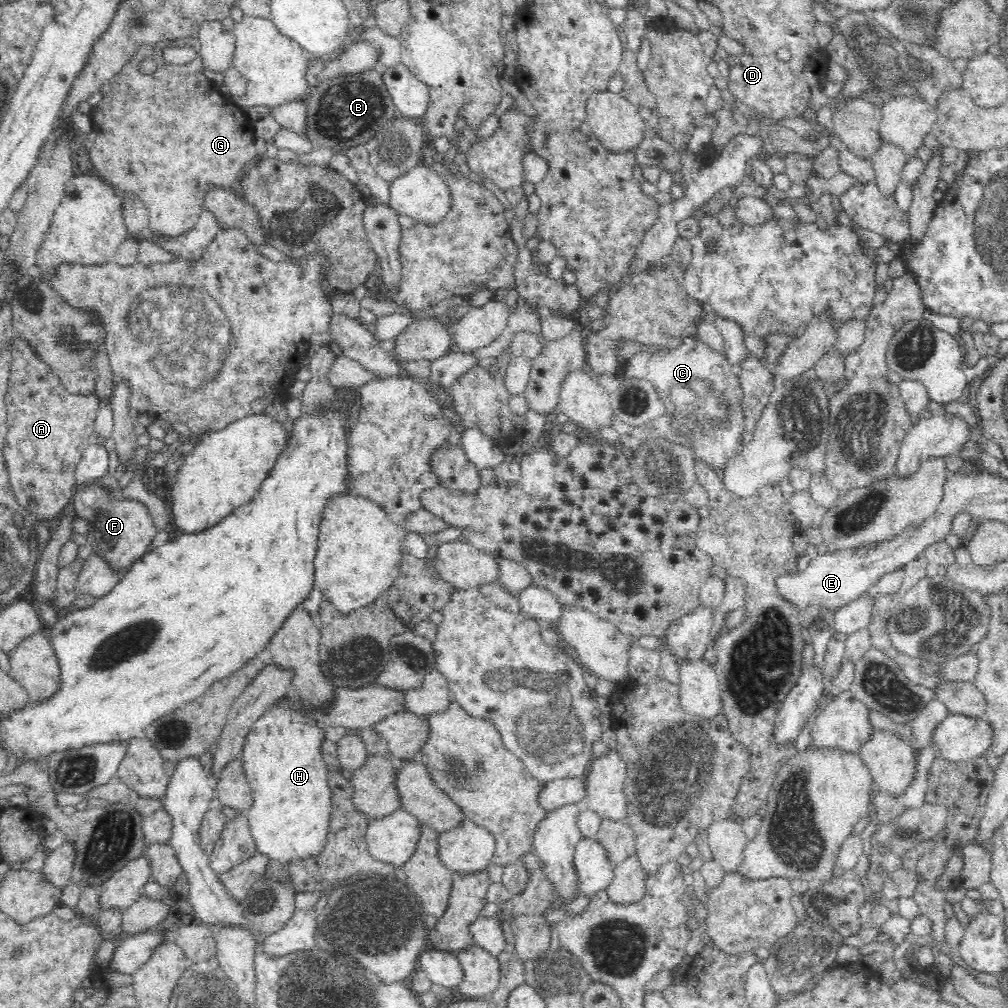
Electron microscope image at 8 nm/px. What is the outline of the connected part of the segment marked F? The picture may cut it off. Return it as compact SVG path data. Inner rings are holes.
M97 481L78 488L73 496L73 501L77 516L86 518L90 523L87 528L87 542L92 545L92 553L104 556L110 561L110 565L114 569L125 572L138 557L151 549L150 544L152 544L157 529L148 514L148 508L142 502L125 498L124 492L119 493L118 491L103 489Z

